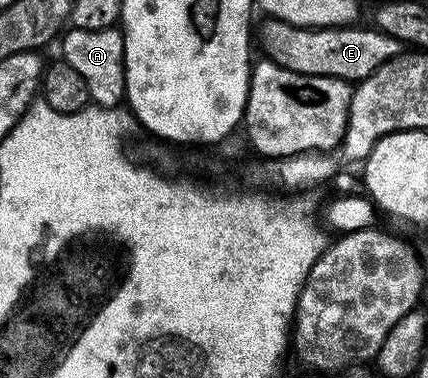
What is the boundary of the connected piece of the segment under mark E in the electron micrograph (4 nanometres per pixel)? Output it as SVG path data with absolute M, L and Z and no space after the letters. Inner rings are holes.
M269 16L261 27L256 27L255 42L261 45L261 54L270 58L279 68L299 72L303 76L327 76L350 84L361 82L375 68L387 64L403 52L403 44L395 36L378 28L350 24L348 26L296 26L287 18Z

